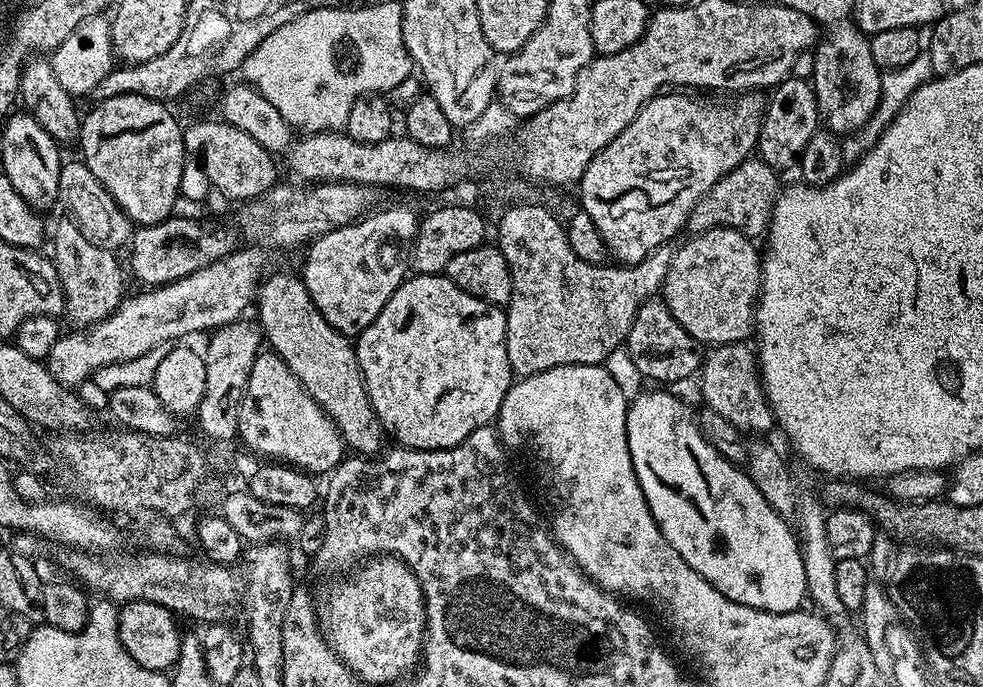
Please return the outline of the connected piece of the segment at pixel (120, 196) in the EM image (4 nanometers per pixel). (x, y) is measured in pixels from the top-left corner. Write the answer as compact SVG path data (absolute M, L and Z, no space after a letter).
M126 94L118 98L99 101L92 113L83 117L78 141L79 155L84 165L106 186L106 190L118 202L118 206L133 225L143 226L157 224L173 215L172 208L180 196L179 182L182 180L182 170L186 163L184 151L184 128L172 117L167 103L150 98L142 98L134 94Z

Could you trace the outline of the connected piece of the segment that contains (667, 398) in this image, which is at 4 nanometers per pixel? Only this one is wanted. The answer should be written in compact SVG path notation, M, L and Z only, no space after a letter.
M656 390L660 392L641 391L635 400L631 401L628 406L628 421L626 422L626 430L628 431L628 445L630 446L630 458L634 462L634 470L638 482L642 486L642 494L644 501L648 503L648 509L656 523L659 524L662 534L668 539L668 544L674 546L674 550L678 550L678 554L683 560L692 567L695 572L702 578L706 578L706 582L713 584L727 600L738 602L742 606L750 606L757 608L763 612L794 612L801 607L800 604L806 600L808 596L808 587L806 586L806 570L804 569L804 555L800 552L800 541L797 533L790 529L789 521L782 519L772 508L770 502L766 502L766 498L758 490L758 486L754 486L754 482L748 477L747 471L743 467L730 463L700 431L700 425L688 413L688 408L676 396L671 396L671 391Z

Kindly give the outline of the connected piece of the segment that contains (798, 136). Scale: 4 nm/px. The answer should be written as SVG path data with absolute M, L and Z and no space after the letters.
M785 78L771 89L770 95L764 106L764 121L760 123L759 159L777 170L795 169L800 163L802 150L806 150L806 142L810 142L822 124L816 91L809 81Z

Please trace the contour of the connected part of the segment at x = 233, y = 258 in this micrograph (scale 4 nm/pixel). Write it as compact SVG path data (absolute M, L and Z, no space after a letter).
M240 246L229 256L213 264L202 266L174 282L140 290L137 296L129 295L105 320L83 330L65 331L54 342L46 361L50 374L59 384L77 386L88 380L99 368L111 364L128 364L139 356L155 350L159 344L180 342L191 332L211 333L223 324L241 319L253 307L265 275L265 249L257 246Z

